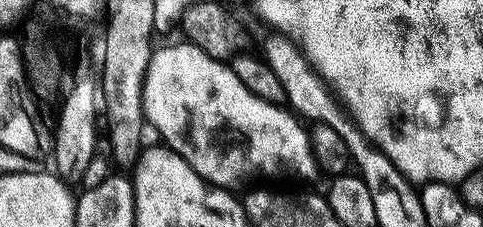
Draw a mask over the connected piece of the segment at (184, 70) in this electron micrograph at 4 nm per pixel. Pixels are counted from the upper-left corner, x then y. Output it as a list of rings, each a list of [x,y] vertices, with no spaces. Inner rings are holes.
[[[181,43],[166,44],[163,48],[162,45],[155,47],[154,53],[150,56],[149,68],[146,71],[144,90],[146,123],[151,129],[155,128],[162,135],[161,143],[165,147],[171,148],[176,154],[180,154],[180,158],[184,158],[188,162],[188,166],[192,166],[192,170],[196,170],[196,174],[200,174],[207,184],[212,184],[215,188],[238,190],[241,184],[247,183],[246,185],[249,185],[254,182],[249,182],[249,180],[254,180],[257,176],[291,176],[294,180],[314,180],[317,176],[320,176],[318,159],[314,157],[314,151],[310,145],[310,133],[304,127],[303,121],[293,111],[256,98],[256,94],[252,94],[252,90],[248,90],[248,86],[244,86],[244,82],[240,82],[240,78],[236,78],[236,74],[232,74],[229,63],[212,58],[192,43]]]

